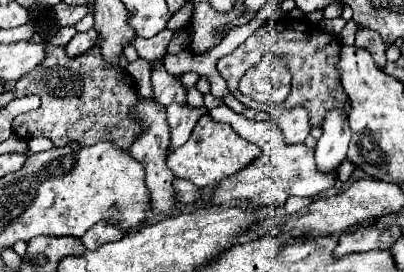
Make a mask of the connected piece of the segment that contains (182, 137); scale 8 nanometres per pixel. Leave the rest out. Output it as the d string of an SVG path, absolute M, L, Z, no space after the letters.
M182 104L182 106L166 106L168 124L170 124L170 132L172 132L170 152L176 150L178 146L182 146L186 142L186 138L190 138L192 128L196 126L198 118L202 118L206 112L208 110L204 106L200 106L200 108L192 108L188 104Z

